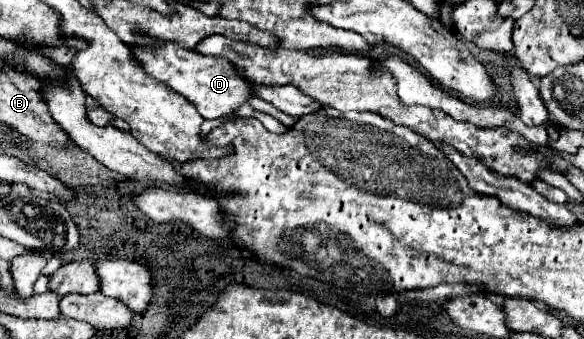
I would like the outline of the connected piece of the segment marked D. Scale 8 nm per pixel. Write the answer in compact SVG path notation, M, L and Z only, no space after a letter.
M158 43L158 45L146 45L146 47L134 47L132 53L144 61L144 69L148 75L164 81L170 85L176 93L186 97L190 103L196 105L198 113L204 119L222 119L236 113L236 109L254 97L252 93L252 81L248 81L244 75L238 73L234 63L230 63L224 57L208 57L200 55L198 51L182 49L174 43Z

